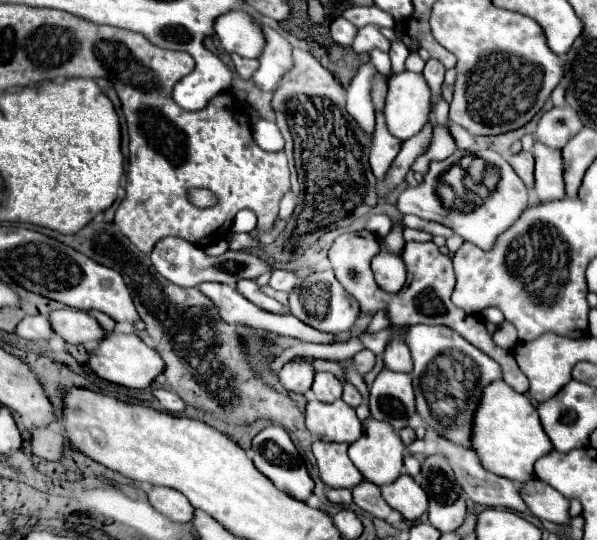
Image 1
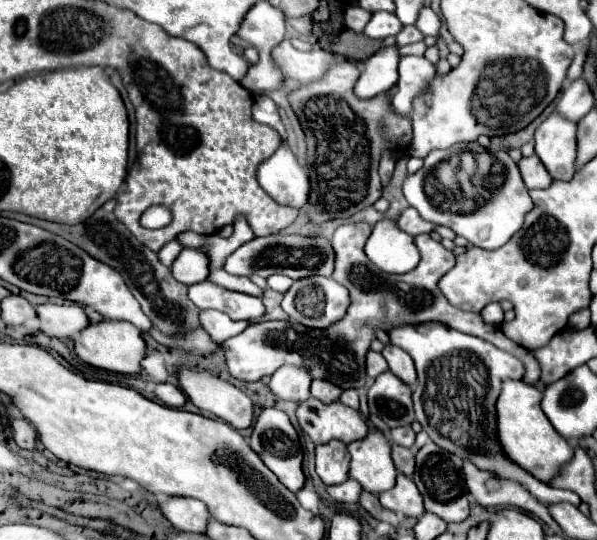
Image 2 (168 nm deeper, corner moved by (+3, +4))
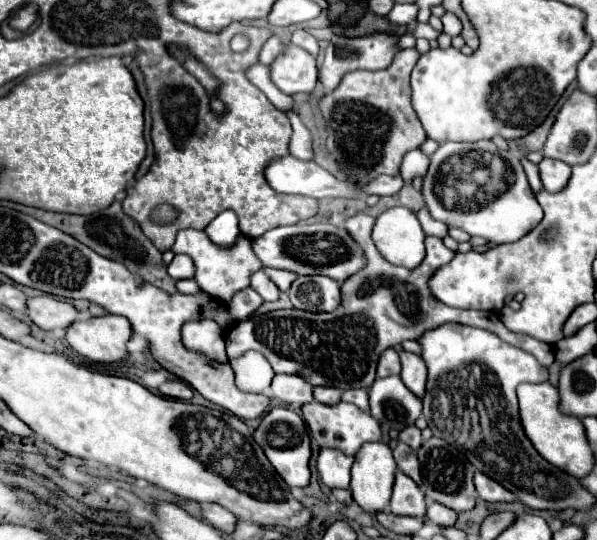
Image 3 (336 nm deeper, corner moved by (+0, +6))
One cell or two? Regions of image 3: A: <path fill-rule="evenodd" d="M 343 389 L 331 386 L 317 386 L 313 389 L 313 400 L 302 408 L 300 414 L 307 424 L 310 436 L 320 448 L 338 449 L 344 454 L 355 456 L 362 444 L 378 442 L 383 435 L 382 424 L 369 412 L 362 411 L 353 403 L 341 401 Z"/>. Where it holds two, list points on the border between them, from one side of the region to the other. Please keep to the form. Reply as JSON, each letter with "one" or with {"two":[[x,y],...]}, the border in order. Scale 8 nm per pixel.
{"A":{"two":[[313,400],[319,400],[325,404],[334,404],[340,401]]}}

